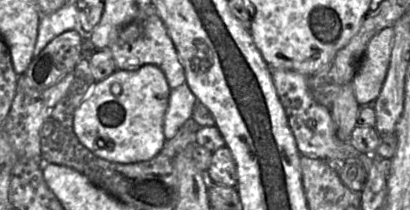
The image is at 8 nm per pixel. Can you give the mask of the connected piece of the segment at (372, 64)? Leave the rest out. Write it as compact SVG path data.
M386 27L369 41L352 80L359 105L379 96L389 68L393 38L393 27Z

